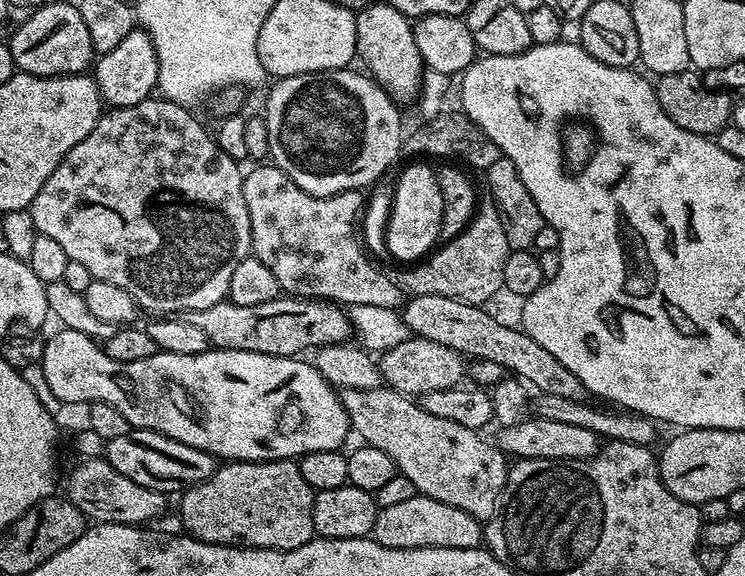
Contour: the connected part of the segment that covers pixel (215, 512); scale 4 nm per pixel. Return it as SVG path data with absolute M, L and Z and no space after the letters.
M295 459L242 460L225 463L217 467L210 478L198 482L192 488L183 489L180 498L183 531L207 544L227 544L241 548L276 548L280 552L285 552L314 539L314 493L306 478L302 478L302 470Z

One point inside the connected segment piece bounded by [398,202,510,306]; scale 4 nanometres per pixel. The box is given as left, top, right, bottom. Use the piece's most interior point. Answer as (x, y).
(469, 268)

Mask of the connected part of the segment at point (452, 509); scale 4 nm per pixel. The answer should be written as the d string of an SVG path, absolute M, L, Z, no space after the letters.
M417 494L406 502L386 506L376 513L371 539L387 548L453 548L466 550L482 544L482 524L458 506L446 506L429 496Z

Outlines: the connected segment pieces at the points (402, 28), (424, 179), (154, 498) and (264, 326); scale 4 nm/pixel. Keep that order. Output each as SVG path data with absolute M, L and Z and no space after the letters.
M369 2L356 12L356 55L364 63L372 78L393 100L403 102L422 88L422 73L425 71L418 46L412 33L413 21L402 15L387 2Z
M408 162L396 180L396 193L392 196L392 213L384 228L384 244L396 260L416 262L427 257L441 239L442 190L438 190L438 178L433 165L428 162Z
M81 459L80 465L68 476L67 499L71 500L82 514L96 524L147 525L164 508L165 493L138 486L126 474L118 474L110 462L101 459Z
M277 298L270 302L262 302L262 306L238 306L231 302L225 302L206 306L206 310L187 313L186 319L194 322L194 326L198 326L198 330L202 330L202 334L206 334L211 347L250 350L271 356L299 357L307 348L315 350L323 348L325 345L343 344L350 336L350 321L343 307L326 300L311 298Z

